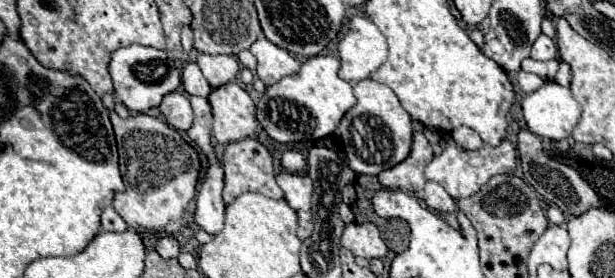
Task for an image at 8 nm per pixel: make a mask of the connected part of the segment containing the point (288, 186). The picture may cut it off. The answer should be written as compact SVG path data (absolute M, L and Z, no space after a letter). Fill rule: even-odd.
M281 173L277 177L279 187L285 193L285 201L293 209L311 209L311 197L313 197L313 183L309 181L307 175L297 175L297 173Z

